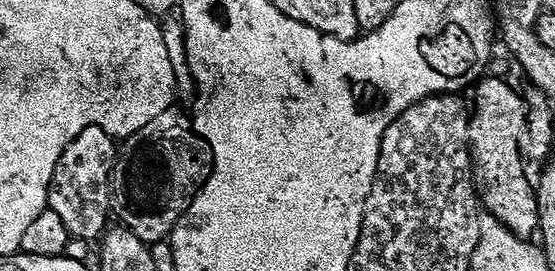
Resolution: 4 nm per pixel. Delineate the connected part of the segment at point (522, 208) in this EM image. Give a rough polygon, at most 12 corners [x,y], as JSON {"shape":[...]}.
{"shape":[[487,76],[467,141],[482,209],[513,236],[539,233],[518,147],[524,95]]}

